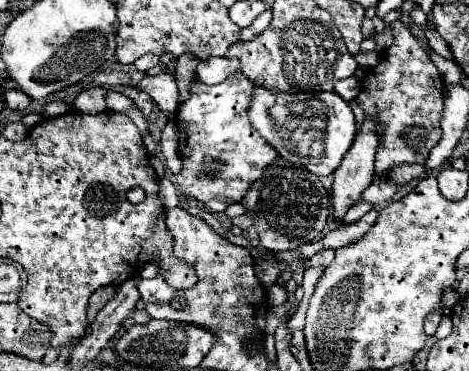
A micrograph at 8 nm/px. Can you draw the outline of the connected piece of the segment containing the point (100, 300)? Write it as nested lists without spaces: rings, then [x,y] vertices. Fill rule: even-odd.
[[[102,286],[90,296],[87,308],[89,322],[93,322],[96,319],[96,312],[105,306],[106,302],[112,298],[112,294],[114,294],[114,286]]]

